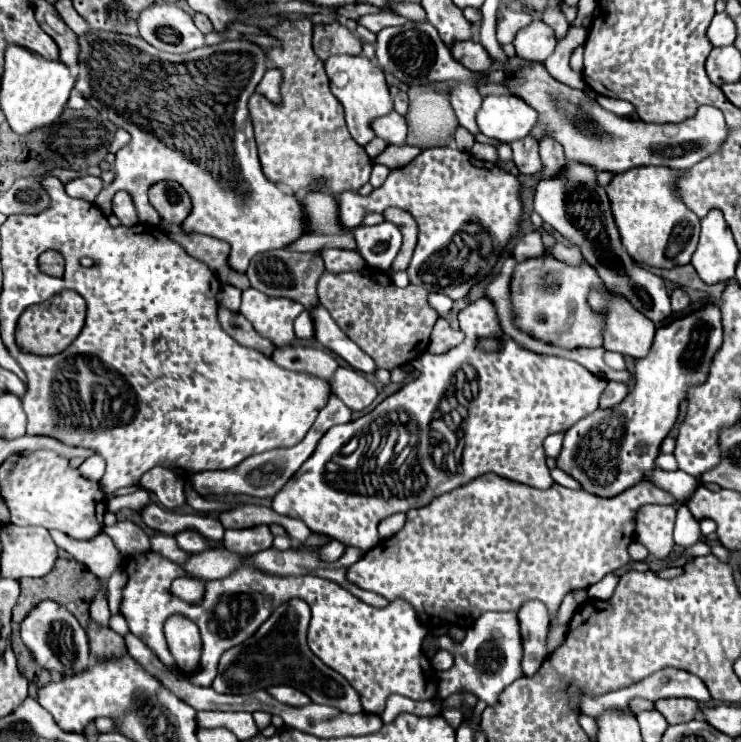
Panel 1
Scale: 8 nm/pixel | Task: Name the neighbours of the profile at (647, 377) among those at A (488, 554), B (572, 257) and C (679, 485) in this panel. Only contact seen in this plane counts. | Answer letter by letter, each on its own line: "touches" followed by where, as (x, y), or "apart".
A: touches (610, 496)
B: apart
C: touches (646, 473)

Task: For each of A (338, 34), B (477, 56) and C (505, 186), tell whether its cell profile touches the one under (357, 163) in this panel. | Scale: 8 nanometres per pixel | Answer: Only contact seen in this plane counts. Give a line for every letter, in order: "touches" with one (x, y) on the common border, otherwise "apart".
A: touches (313, 46)
B: apart
C: touches (347, 191)

